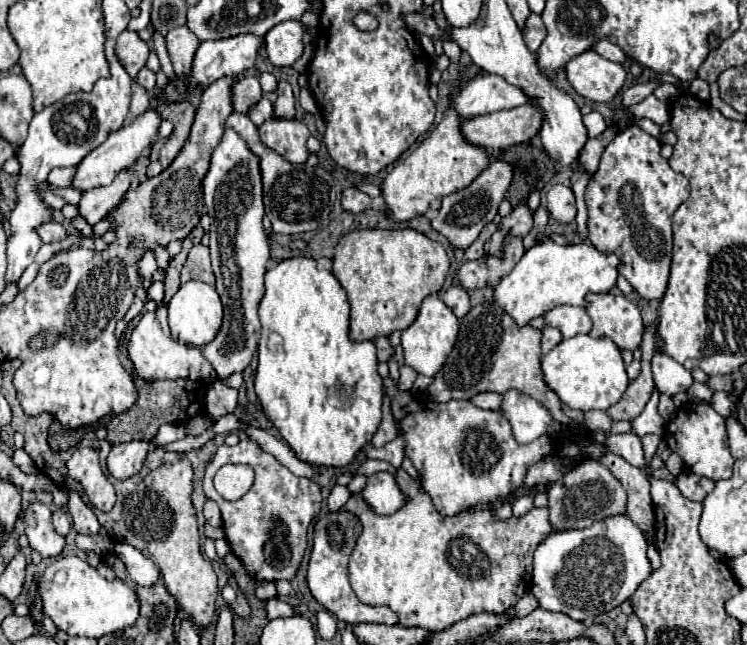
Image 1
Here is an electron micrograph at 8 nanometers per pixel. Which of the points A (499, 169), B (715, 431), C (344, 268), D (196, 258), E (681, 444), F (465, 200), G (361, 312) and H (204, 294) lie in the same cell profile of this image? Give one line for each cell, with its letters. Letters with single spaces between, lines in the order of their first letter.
A F
B E
C G
D
H

